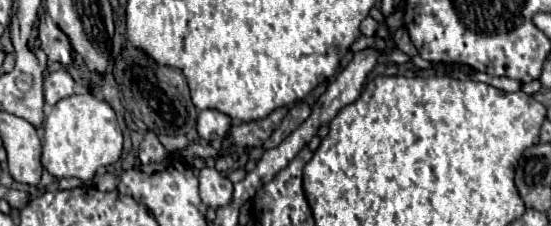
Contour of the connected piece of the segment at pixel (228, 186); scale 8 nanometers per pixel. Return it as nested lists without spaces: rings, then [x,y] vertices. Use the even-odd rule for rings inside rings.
[[[204,167],[200,171],[200,199],[206,207],[218,209],[232,201],[232,183],[230,179],[222,177],[216,169]]]

